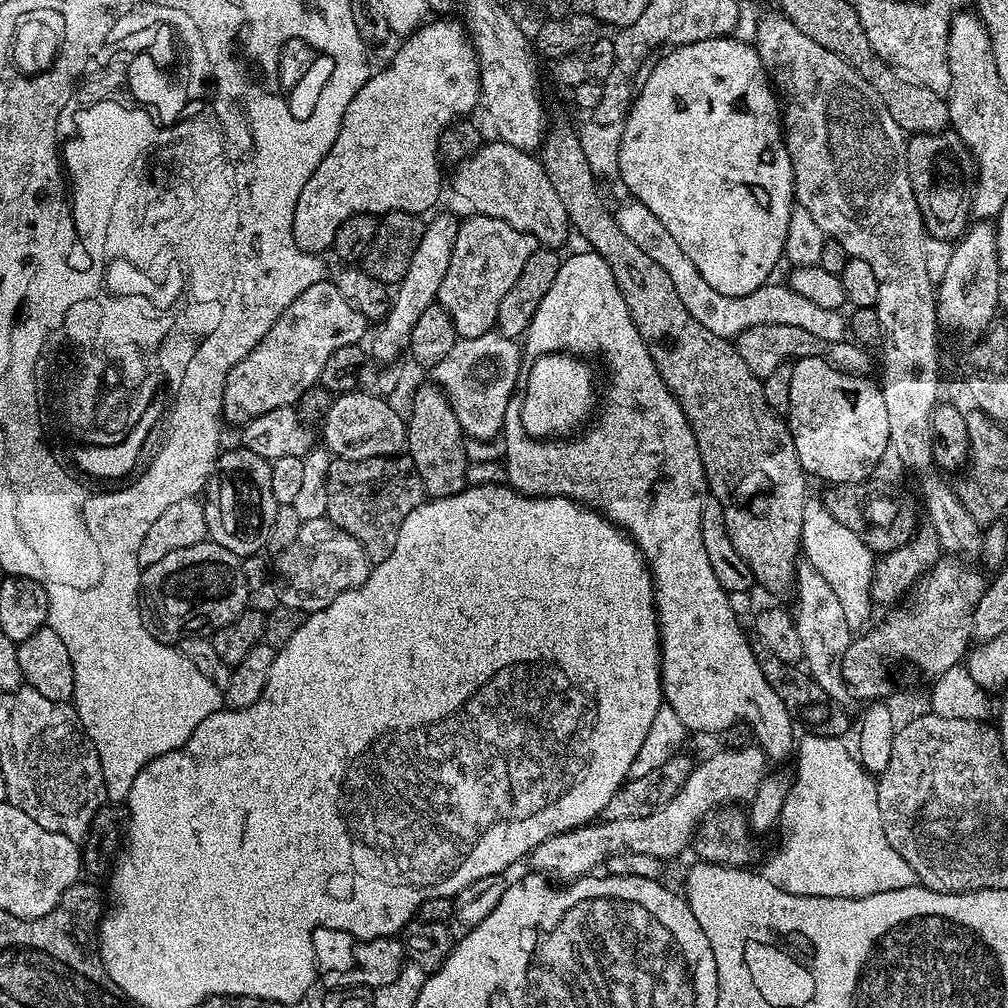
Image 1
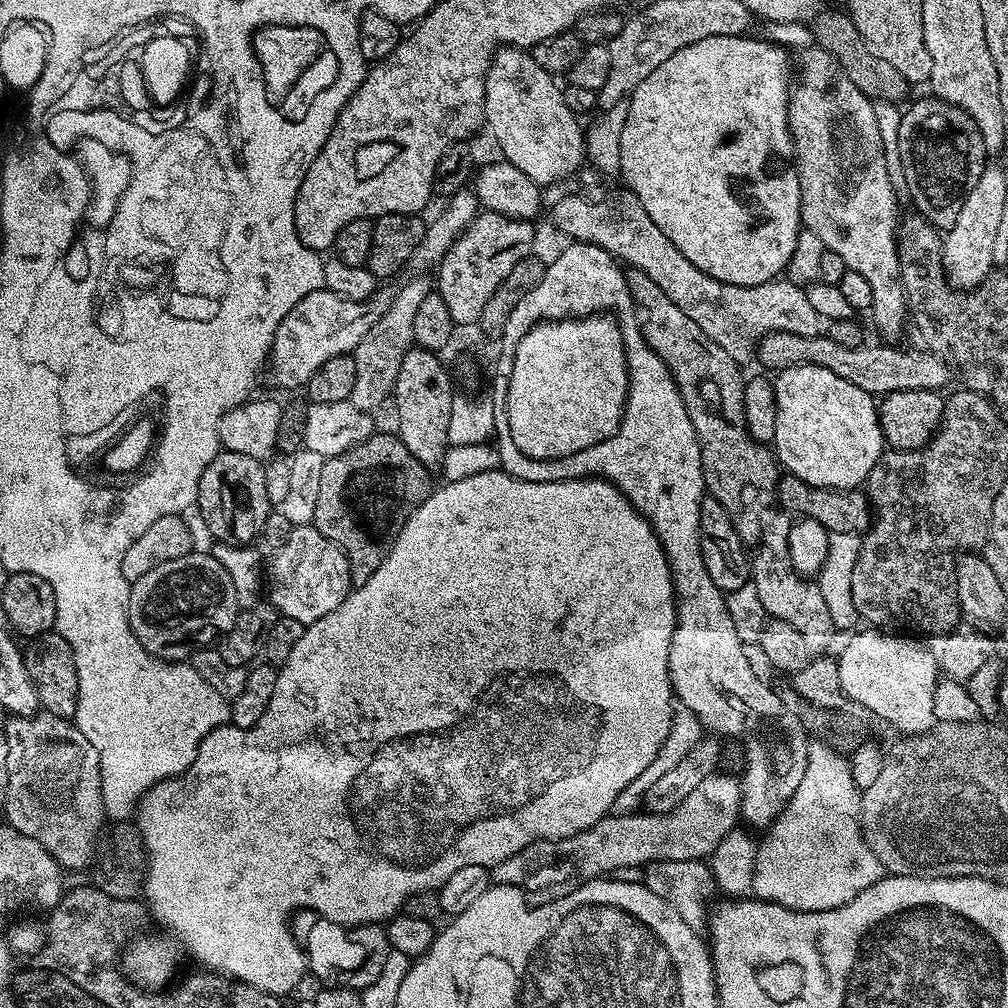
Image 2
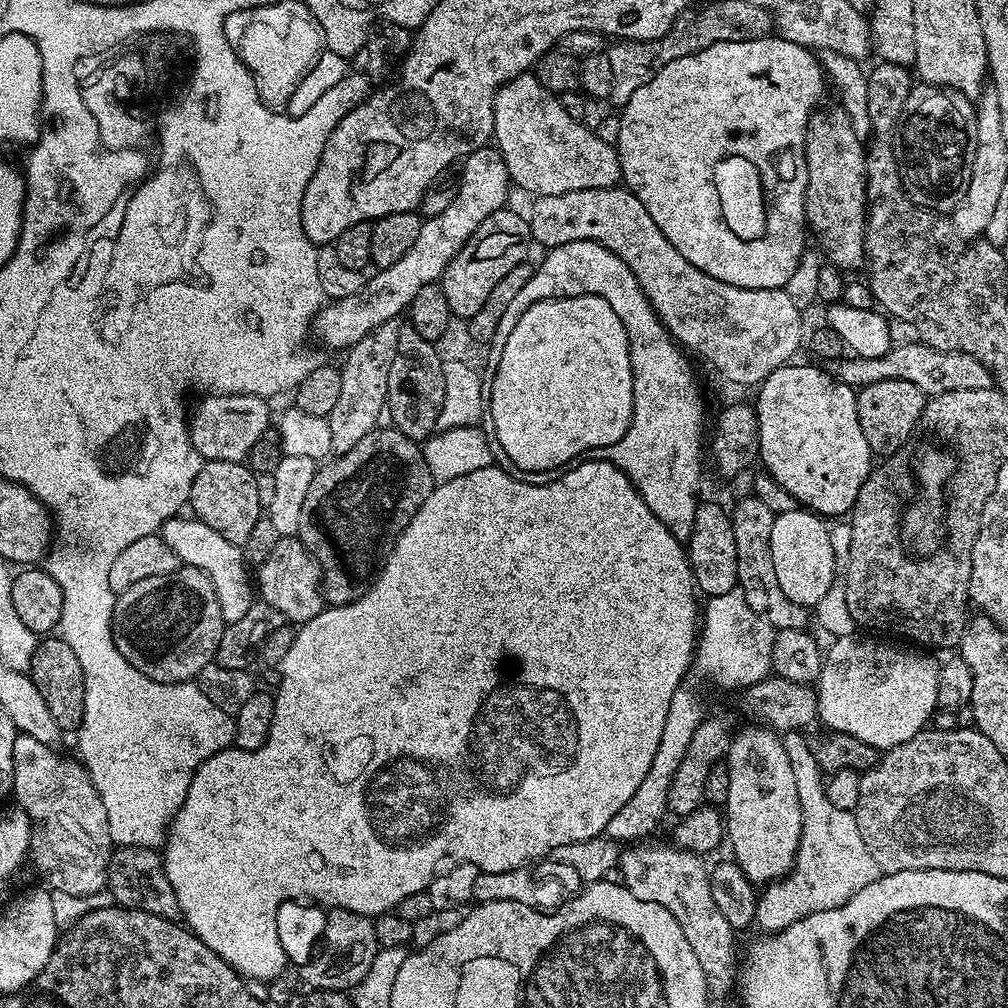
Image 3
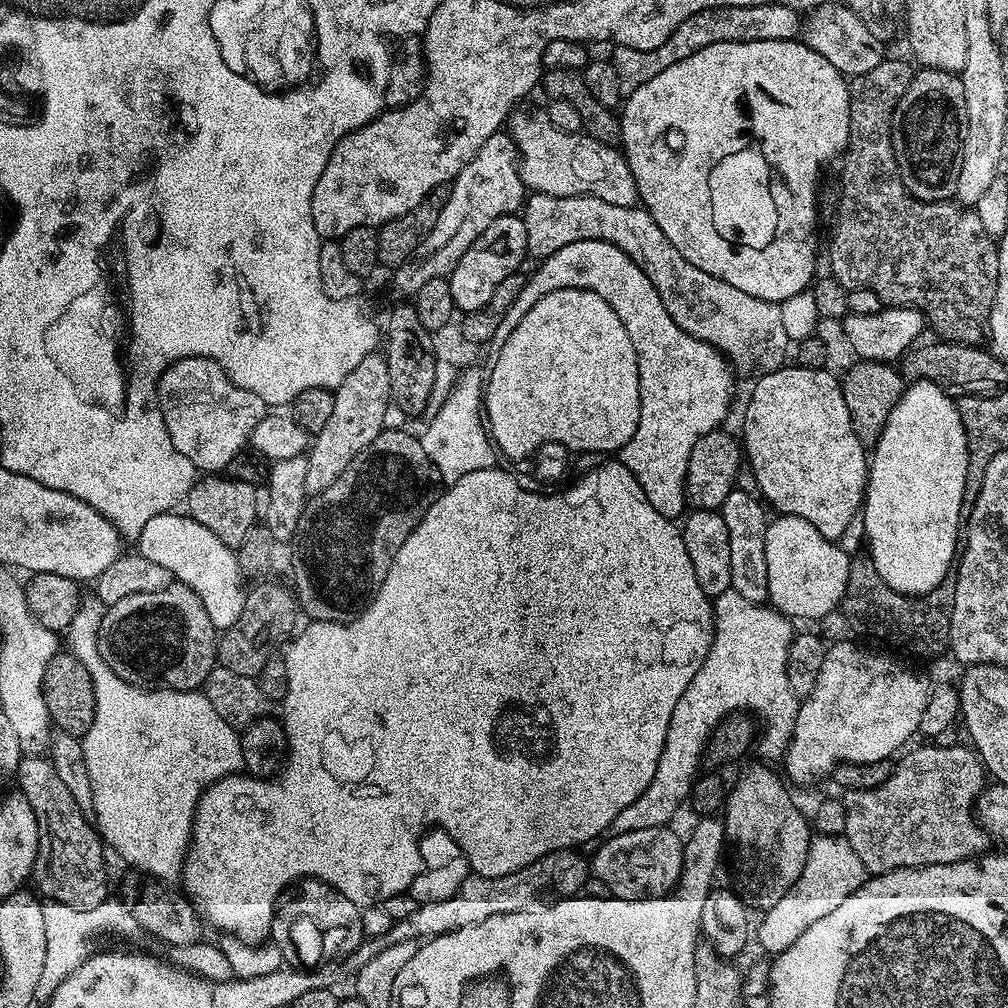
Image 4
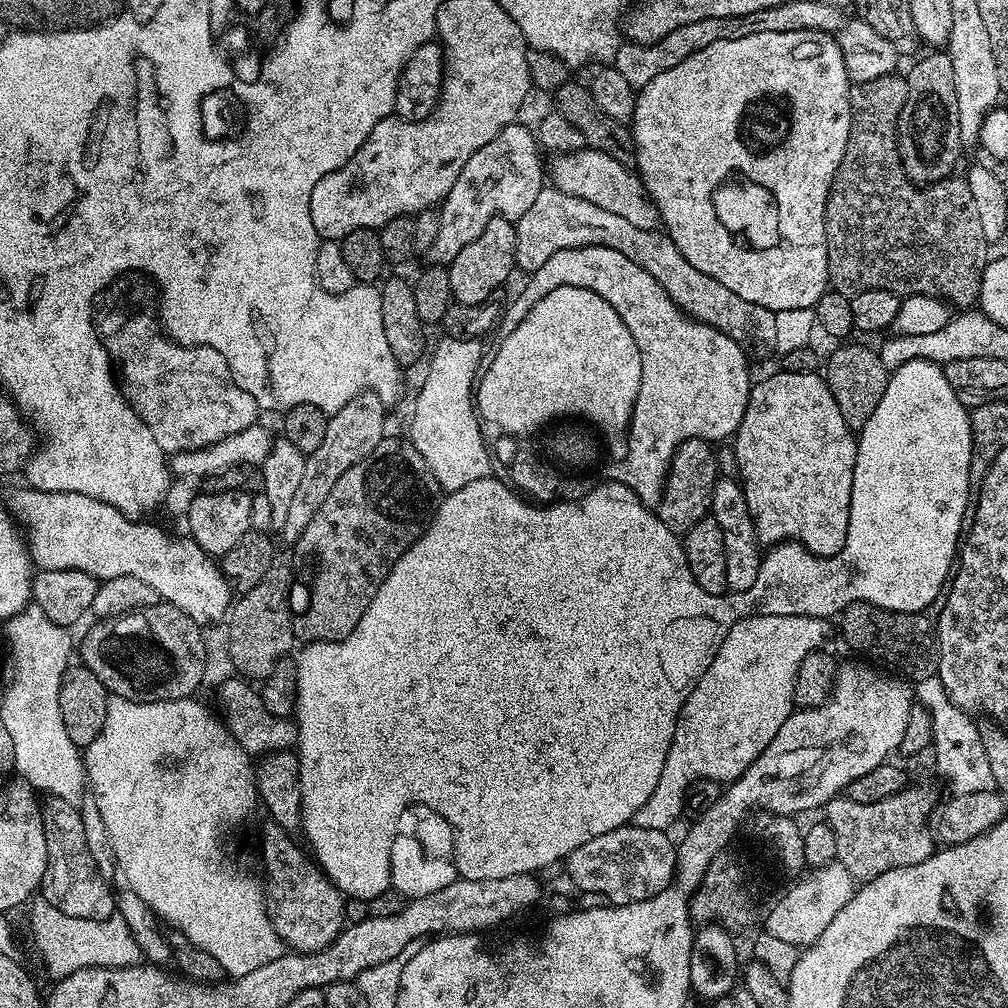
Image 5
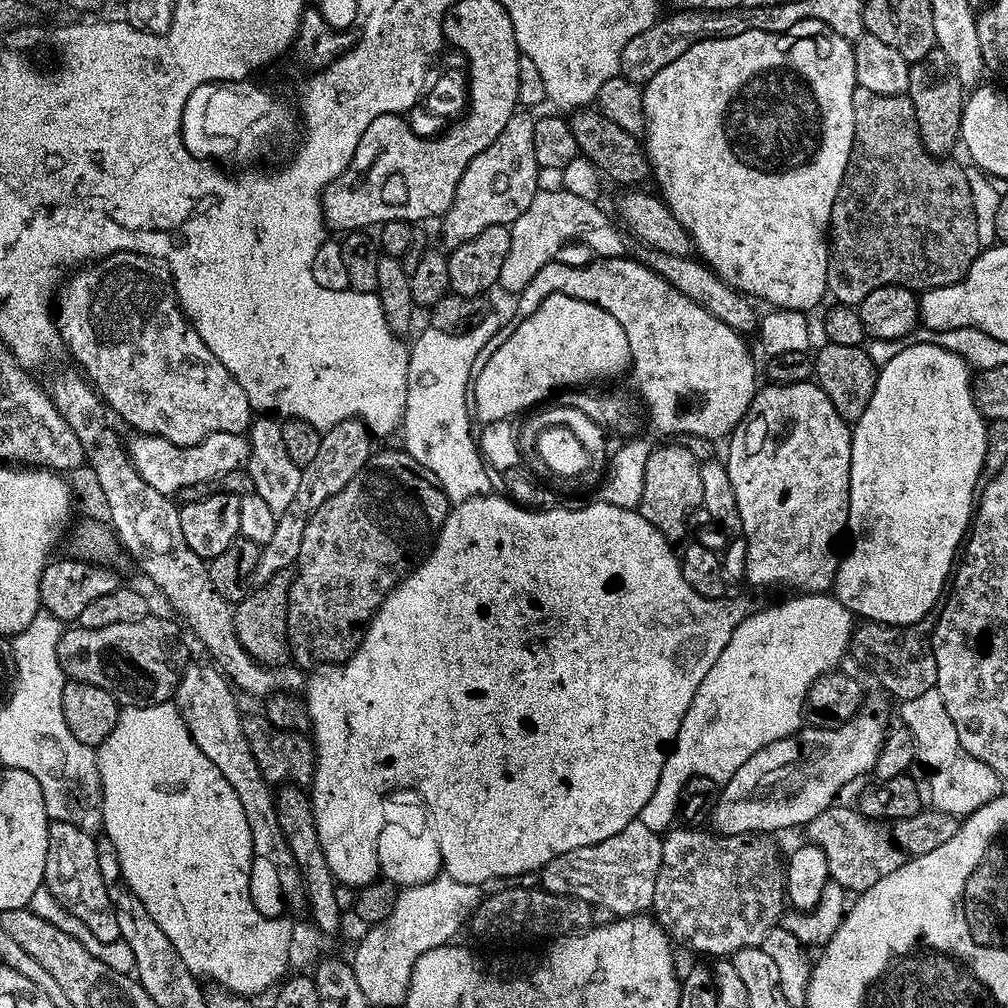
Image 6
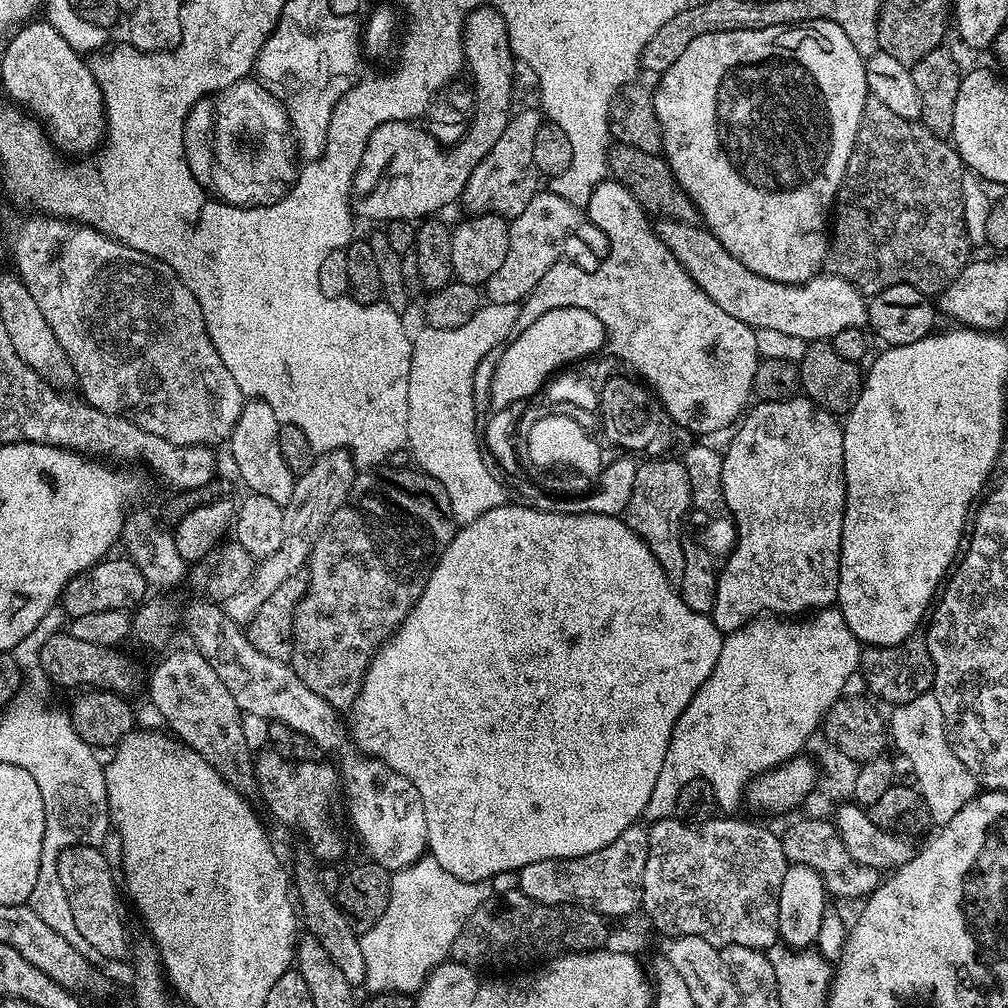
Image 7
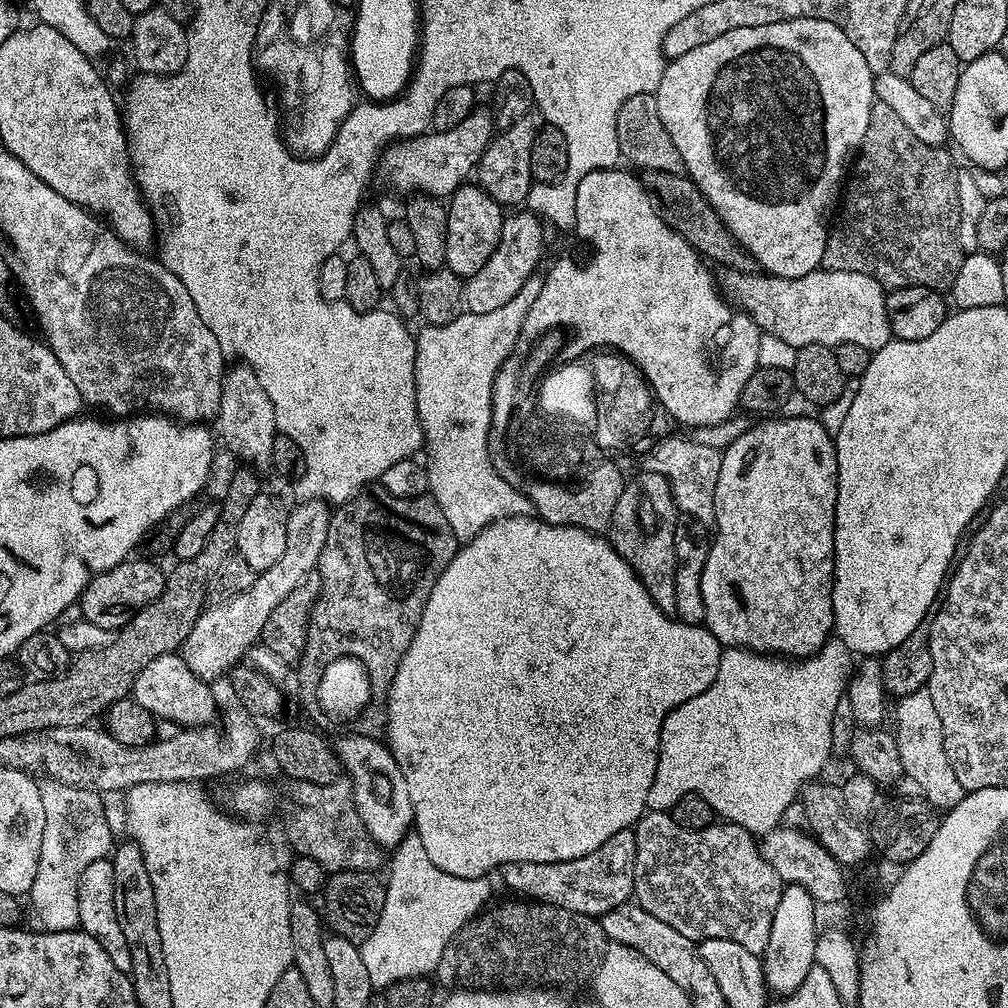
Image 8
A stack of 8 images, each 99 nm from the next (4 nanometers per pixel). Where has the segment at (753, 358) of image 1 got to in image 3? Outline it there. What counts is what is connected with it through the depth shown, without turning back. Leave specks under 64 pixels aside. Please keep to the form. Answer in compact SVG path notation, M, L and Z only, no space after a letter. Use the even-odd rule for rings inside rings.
M919 342L893 343L892 347L886 350L886 354L878 354L878 358L845 355L835 361L834 375L843 384L857 390L870 386L870 382L887 380L914 382L914 386L918 386L918 390L922 390L929 397L946 394L950 390L982 390L993 387L992 371L969 352L934 350L929 344Z

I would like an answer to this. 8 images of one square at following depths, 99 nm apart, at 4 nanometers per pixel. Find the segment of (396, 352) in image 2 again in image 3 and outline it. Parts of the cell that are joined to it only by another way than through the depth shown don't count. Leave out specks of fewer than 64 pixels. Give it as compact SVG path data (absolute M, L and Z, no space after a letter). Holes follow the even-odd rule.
M396 320L382 322L366 338L362 338L347 349L348 356L342 363L340 373L342 374L342 390L338 397L338 406L326 417L330 438L332 439L332 452L339 454L348 452L366 434L373 432L381 423L380 415L383 417L388 402L388 383L390 382L390 365L394 362L394 353L398 350L398 338L402 331L401 325Z

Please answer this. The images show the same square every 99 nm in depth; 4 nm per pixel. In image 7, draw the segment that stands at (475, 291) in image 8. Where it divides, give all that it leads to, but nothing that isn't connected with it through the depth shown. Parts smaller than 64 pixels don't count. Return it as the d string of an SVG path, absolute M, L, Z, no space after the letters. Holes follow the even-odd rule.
M550 190L537 191L534 198L522 210L522 214L511 217L508 226L508 249L502 267L495 274L490 274L482 292L488 304L520 304L538 286L542 274L550 265L557 263L556 248L564 244L567 236L581 240L596 258L607 256L610 247L608 236L599 223L591 224L589 217L577 205L558 198Z

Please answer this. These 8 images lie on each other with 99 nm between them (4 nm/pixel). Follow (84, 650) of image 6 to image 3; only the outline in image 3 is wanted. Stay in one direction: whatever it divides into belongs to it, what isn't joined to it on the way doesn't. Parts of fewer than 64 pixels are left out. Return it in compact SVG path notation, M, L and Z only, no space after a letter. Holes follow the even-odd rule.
M181 566L170 574L142 578L142 582L134 582L134 586L119 593L112 623L112 637L126 662L130 662L130 666L134 666L142 674L146 674L146 678L159 684L187 684L195 681L202 666L215 661L218 642L222 642L226 627L214 582L210 582L210 578L202 570L187 566Z

